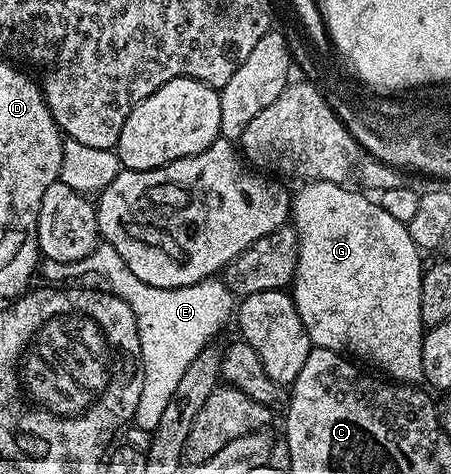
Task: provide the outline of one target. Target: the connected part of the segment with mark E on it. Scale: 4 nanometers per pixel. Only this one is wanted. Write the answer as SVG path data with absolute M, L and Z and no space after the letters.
M106 244L96 246L94 252L88 258L84 258L82 262L48 262L43 260L37 267L38 277L48 278L51 281L48 283L51 284L63 284L66 283L63 282L66 278L79 278L82 274L87 273L100 274L107 281L105 283L106 289L123 300L133 312L139 329L139 360L143 380L141 400L137 400L133 422L134 425L139 425L144 432L153 431L157 428L157 424L161 424L161 415L169 405L169 400L173 396L182 374L185 373L185 368L189 368L189 364L193 364L197 352L212 345L214 338L211 337L230 318L232 321L233 311L237 306L236 295L231 293L226 281L220 280L218 277L207 278L203 282L189 284L185 288L153 288L149 284L137 280L137 276L133 276L133 272L129 272L125 260L121 260L121 256L117 256L117 248Z

